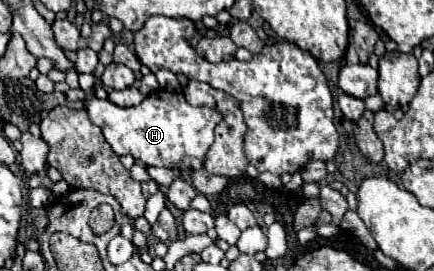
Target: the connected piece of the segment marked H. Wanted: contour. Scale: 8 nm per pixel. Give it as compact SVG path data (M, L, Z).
M154 91L136 107L118 107L108 99L86 99L86 111L96 123L116 155L132 155L144 165L170 169L198 169L202 157L214 141L214 127L220 119L218 111L210 107L192 107L184 95L170 91Z

